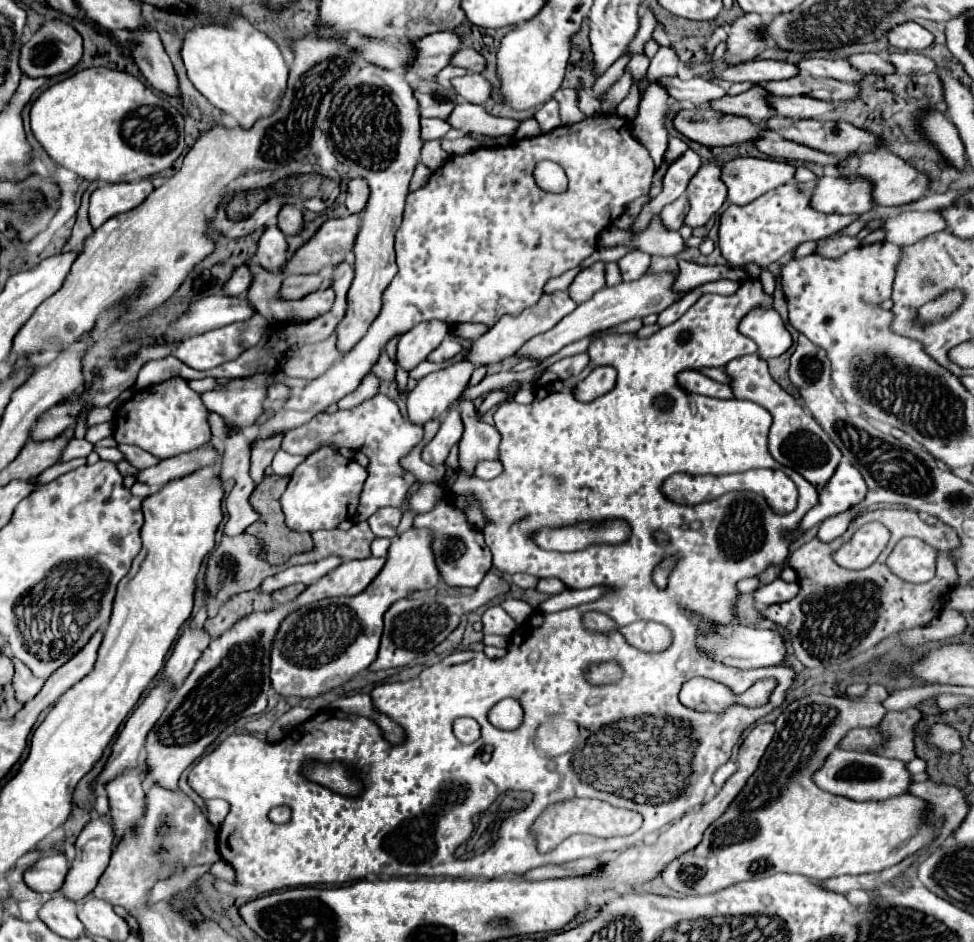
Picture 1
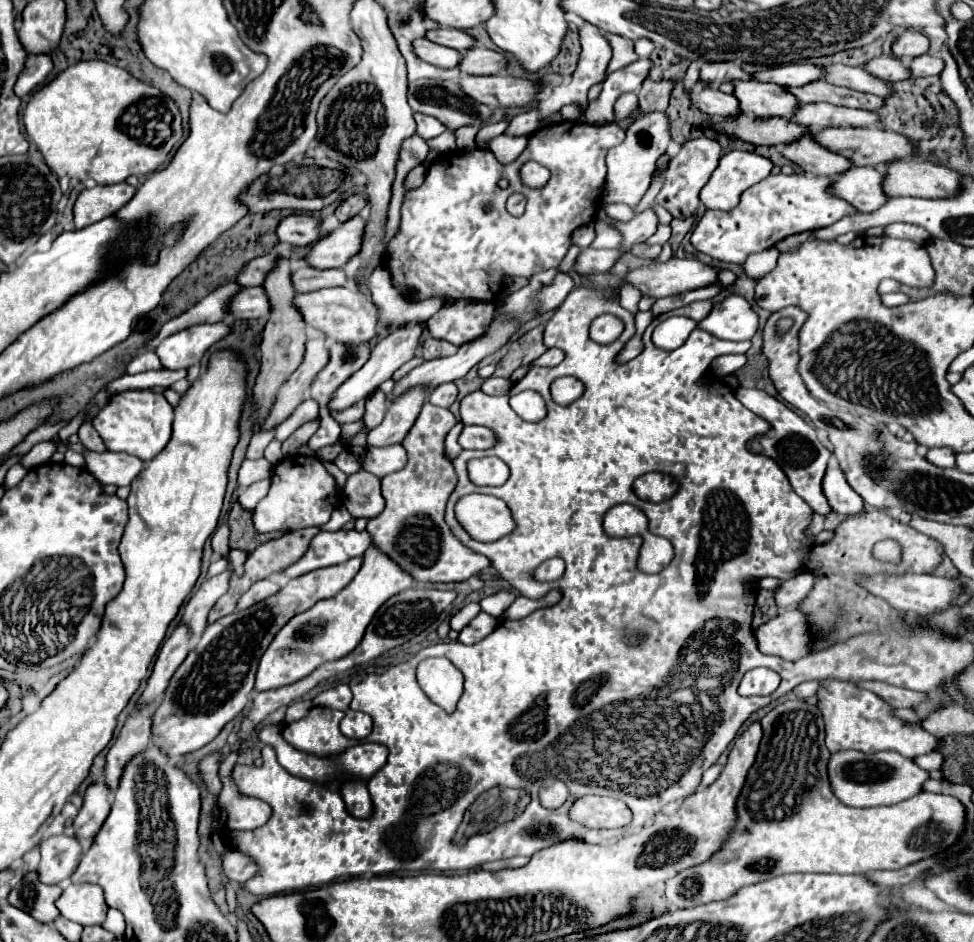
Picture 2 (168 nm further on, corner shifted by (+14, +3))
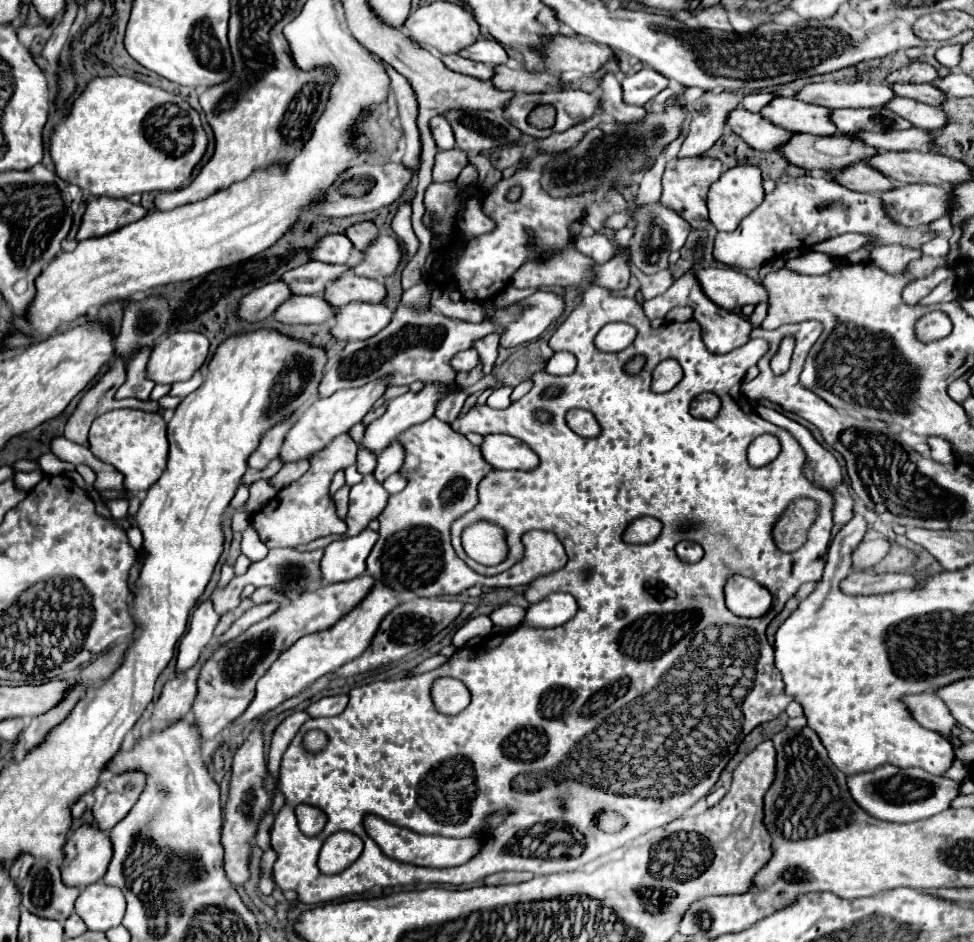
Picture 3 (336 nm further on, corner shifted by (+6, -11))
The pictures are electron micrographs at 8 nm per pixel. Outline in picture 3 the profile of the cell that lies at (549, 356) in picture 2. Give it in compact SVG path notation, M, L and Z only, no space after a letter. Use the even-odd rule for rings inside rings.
M554 352L554 356L548 360L546 370L550 374L570 374L576 368L576 358L570 352Z

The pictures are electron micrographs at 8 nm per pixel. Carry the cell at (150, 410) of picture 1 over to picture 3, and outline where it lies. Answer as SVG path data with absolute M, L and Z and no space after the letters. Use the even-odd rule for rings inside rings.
M110 410L98 416L88 432L90 452L104 464L112 464L124 476L128 492L146 492L164 472L168 460L166 422L154 412Z

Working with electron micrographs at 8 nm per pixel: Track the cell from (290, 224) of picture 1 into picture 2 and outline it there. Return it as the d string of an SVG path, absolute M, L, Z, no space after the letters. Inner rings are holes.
M290 214L280 220L280 224L276 228L276 236L284 244L310 246L312 242L316 242L324 236L324 230L320 230L318 220L314 216Z

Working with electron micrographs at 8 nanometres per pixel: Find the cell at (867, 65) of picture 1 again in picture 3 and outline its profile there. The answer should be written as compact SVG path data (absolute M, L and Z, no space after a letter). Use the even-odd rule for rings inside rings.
M894 84L892 88L898 96L912 98L930 106L942 106L948 100L948 96L932 84Z

